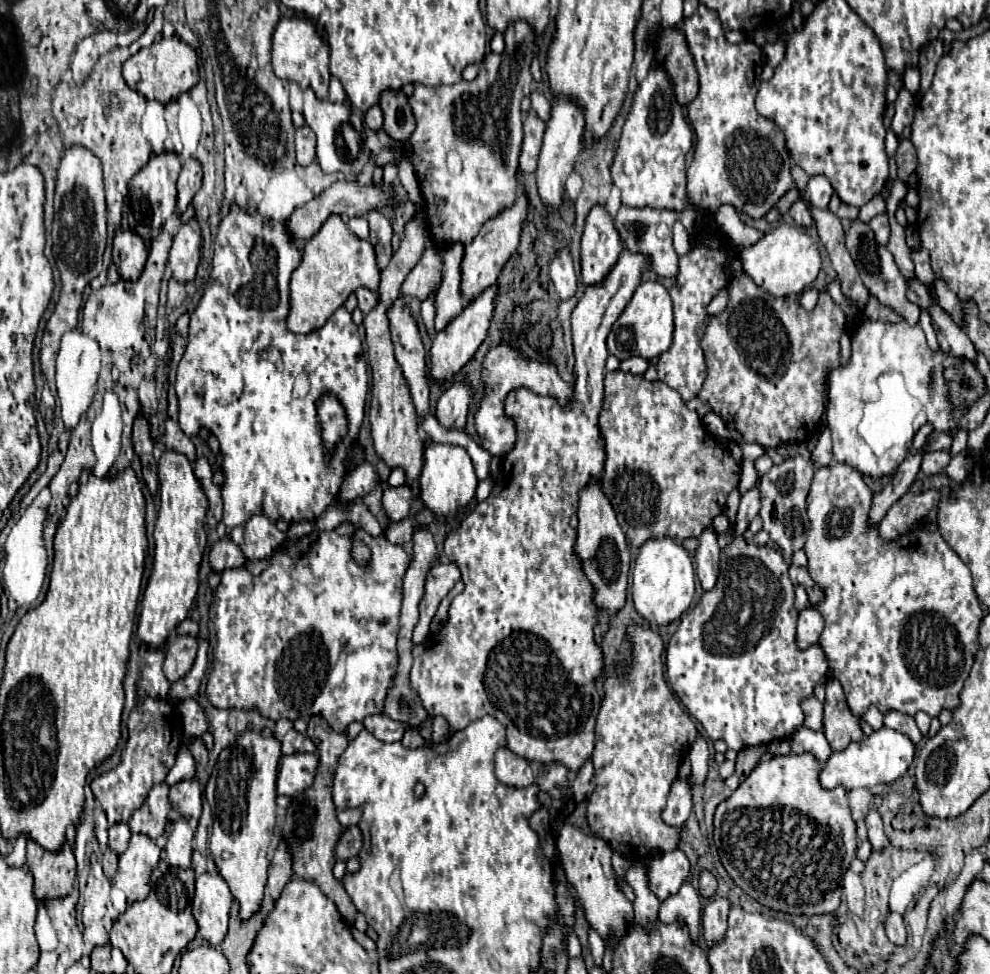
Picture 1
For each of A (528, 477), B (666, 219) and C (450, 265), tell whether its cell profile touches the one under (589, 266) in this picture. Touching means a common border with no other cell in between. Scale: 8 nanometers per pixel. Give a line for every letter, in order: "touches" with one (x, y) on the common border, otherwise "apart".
A: touches (608, 271)
B: touches (618, 234)
C: apart

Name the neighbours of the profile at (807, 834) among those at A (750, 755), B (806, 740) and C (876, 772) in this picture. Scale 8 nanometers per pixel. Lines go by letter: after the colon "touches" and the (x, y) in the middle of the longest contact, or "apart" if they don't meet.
A: touches (754, 767)
B: touches (810, 754)
C: touches (833, 788)

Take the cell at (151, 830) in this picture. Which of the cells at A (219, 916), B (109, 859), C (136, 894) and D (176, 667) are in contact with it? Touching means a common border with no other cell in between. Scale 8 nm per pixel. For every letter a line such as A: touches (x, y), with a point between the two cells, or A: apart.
A: apart
B: apart
C: touches (146, 836)
D: apart

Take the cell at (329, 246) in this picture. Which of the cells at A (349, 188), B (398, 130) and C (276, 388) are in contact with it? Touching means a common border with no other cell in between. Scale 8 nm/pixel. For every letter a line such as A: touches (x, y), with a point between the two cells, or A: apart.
A: touches (321, 226)
B: apart
C: touches (288, 303)

